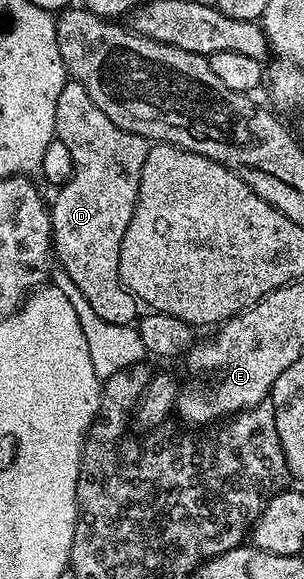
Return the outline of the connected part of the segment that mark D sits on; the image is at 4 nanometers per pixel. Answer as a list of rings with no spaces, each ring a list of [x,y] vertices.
[[[74,79],[68,80],[57,99],[55,135],[58,141],[65,143],[65,147],[69,147],[69,156],[73,159],[73,175],[64,185],[58,186],[56,193],[59,194],[56,195],[55,202],[52,200],[49,205],[54,256],[69,279],[77,283],[77,291],[89,299],[89,307],[93,307],[101,319],[118,325],[132,324],[137,317],[137,298],[123,287],[123,280],[119,277],[119,256],[121,239],[125,239],[129,219],[133,219],[139,198],[141,171],[145,167],[149,142],[146,137],[133,135],[117,127],[117,123],[113,123],[113,119],[109,119],[109,115],[105,115],[105,111],[101,111],[93,99],[89,99],[83,84]]]

